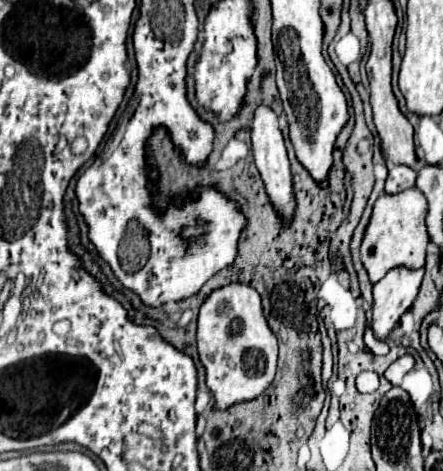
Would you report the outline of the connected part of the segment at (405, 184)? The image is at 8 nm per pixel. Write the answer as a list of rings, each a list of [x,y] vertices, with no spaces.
[[[393,165],[389,169],[389,177],[385,181],[385,193],[393,195],[393,193],[401,193],[405,189],[415,187],[415,179],[417,179],[417,171],[407,167],[407,165]]]

